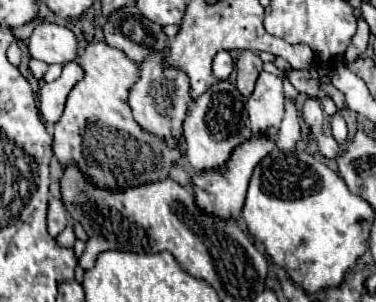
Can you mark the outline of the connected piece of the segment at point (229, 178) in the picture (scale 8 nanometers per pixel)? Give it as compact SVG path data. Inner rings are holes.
M265 133L251 135L247 141L243 141L241 145L235 147L235 151L231 153L229 161L223 167L207 169L207 171L201 171L201 173L193 173L191 175L191 189L193 189L193 195L195 195L197 209L201 209L207 215L215 215L219 219L235 219L237 215L241 215L251 173L253 173L255 165L273 147L275 147L275 139L271 135L265 135Z

